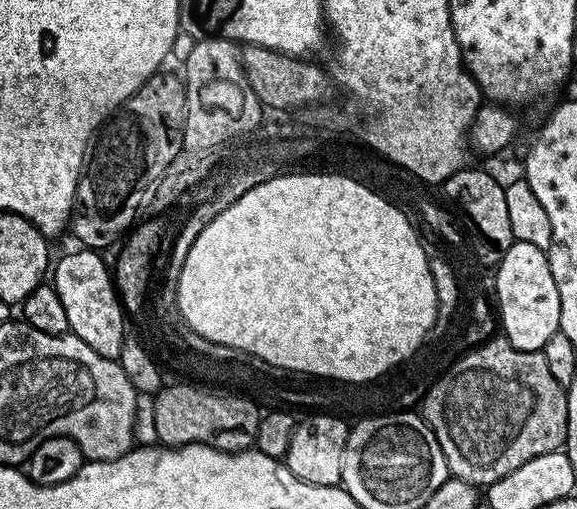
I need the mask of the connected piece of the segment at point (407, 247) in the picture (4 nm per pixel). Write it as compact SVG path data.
M286 173L252 187L204 227L184 259L178 281L177 305L178 316L183 323L196 335L212 343L250 353L278 368L294 365L294 369L310 369L313 373L356 377L386 369L386 365L392 364L397 357L414 349L414 344L420 338L429 338L430 329L437 317L435 295L436 286L429 273L429 259L422 249L422 240L417 232L408 230L407 221L399 219L398 213L391 211L390 205L382 205L382 200L374 197L367 189L358 189L356 183L341 181L336 175L299 177L297 173Z

